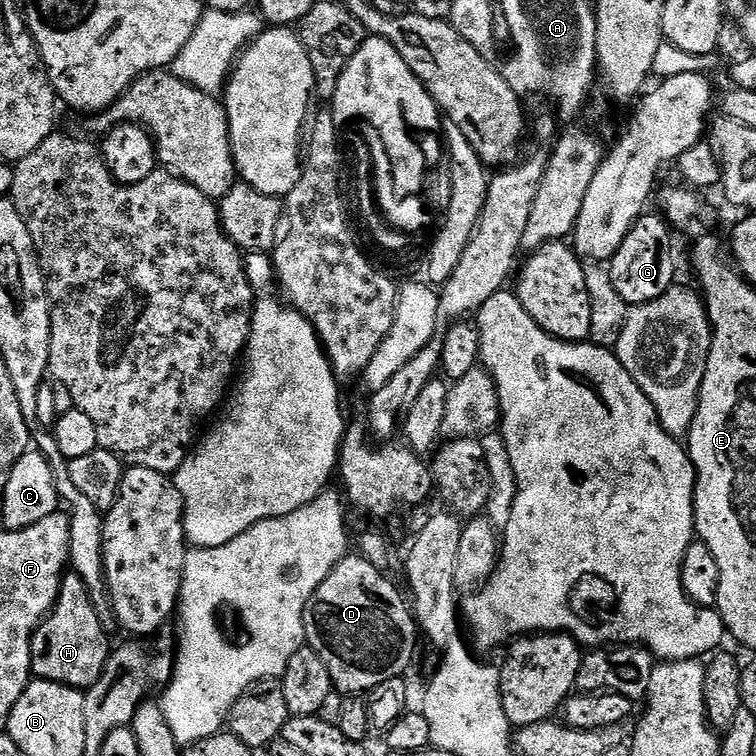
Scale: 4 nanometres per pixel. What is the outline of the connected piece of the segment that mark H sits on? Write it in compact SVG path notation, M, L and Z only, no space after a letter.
M69 571L60 583L56 604L32 636L33 677L81 690L92 688L108 661L110 645L104 632L107 632L106 625L98 618L98 610L94 610L86 582L76 572Z

